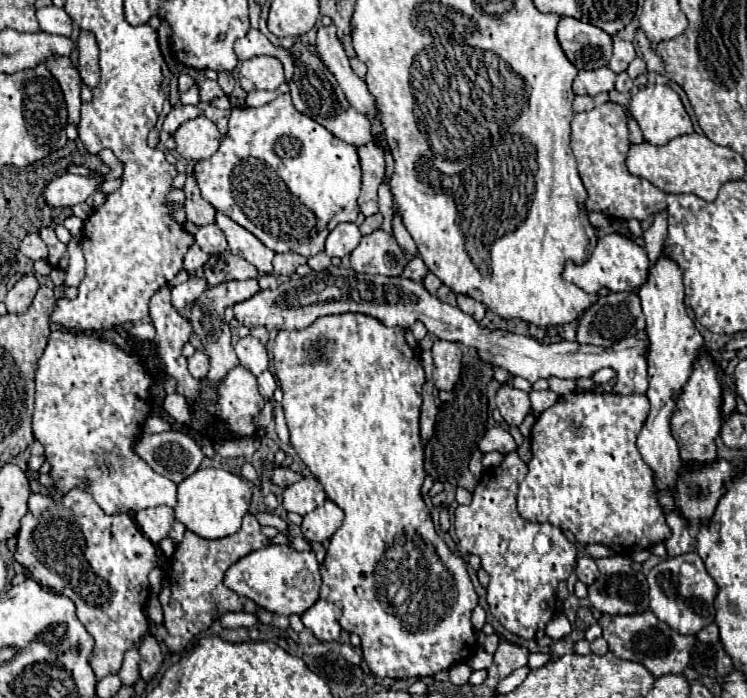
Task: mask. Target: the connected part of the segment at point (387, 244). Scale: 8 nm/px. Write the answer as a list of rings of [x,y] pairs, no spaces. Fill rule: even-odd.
[[[383,229],[365,235],[351,253],[351,267],[357,273],[397,277],[401,275],[405,265],[405,251],[401,251],[397,239]]]

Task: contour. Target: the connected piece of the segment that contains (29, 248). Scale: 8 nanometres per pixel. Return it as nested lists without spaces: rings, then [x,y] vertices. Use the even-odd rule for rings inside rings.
[[[37,233],[25,235],[25,239],[23,239],[21,245],[19,245],[19,251],[21,251],[25,257],[33,259],[33,261],[37,261],[37,259],[47,259],[47,245],[41,241],[41,237],[39,237]]]

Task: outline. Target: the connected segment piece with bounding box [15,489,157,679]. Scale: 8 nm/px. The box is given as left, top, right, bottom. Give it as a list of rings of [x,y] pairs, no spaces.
[[[71,489],[61,499],[43,497],[33,493],[29,497],[29,513],[21,521],[21,531],[17,535],[15,559],[31,573],[43,589],[51,589],[69,597],[77,607],[77,617],[83,621],[87,631],[95,639],[95,649],[91,657],[91,667],[97,679],[105,675],[119,673],[123,655],[127,649],[135,647],[149,631],[149,621],[145,615],[145,603],[149,599],[149,573],[157,567],[157,549],[143,537],[135,521],[127,513],[105,515],[103,509],[93,501],[89,493],[81,489]]]

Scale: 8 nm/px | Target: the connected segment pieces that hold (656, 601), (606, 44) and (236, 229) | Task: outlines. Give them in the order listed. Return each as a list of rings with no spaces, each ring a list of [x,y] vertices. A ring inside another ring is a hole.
[[[685,553],[679,557],[667,557],[663,559],[659,565],[655,565],[649,575],[647,575],[647,583],[649,583],[649,609],[667,625],[671,625],[671,629],[683,633],[683,635],[695,635],[699,633],[699,629],[707,627],[709,623],[715,621],[715,607],[713,601],[717,597],[717,583],[709,577],[701,557],[697,553]],[[683,563],[691,563],[695,567],[695,575],[693,577],[683,577],[679,567]]]
[[[561,17],[557,39],[563,53],[577,69],[599,69],[609,65],[613,47],[611,35],[603,29],[573,17]]]
[[[217,213],[215,225],[225,233],[231,253],[235,253],[235,255],[247,259],[251,265],[255,265],[259,275],[267,275],[273,271],[273,255],[275,253],[271,249],[267,249],[253,233],[249,233],[247,229],[243,229],[241,225],[231,221],[223,213]]]

